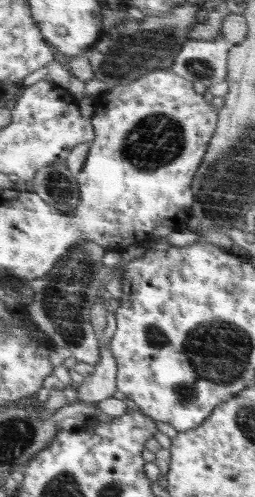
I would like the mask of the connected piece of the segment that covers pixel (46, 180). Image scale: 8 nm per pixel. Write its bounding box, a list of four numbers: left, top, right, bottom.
[29,161,80,213]

